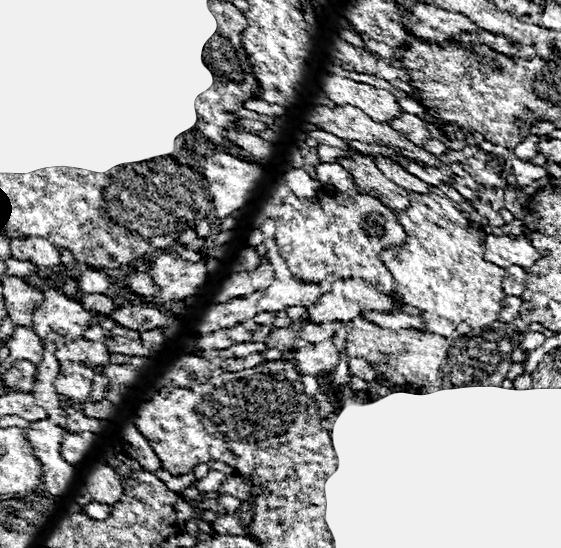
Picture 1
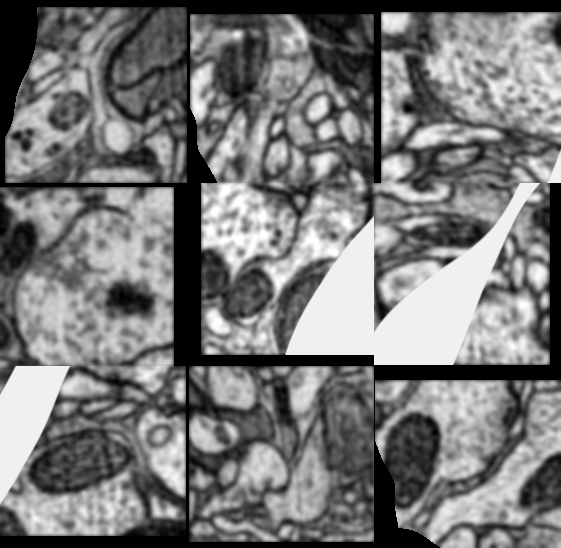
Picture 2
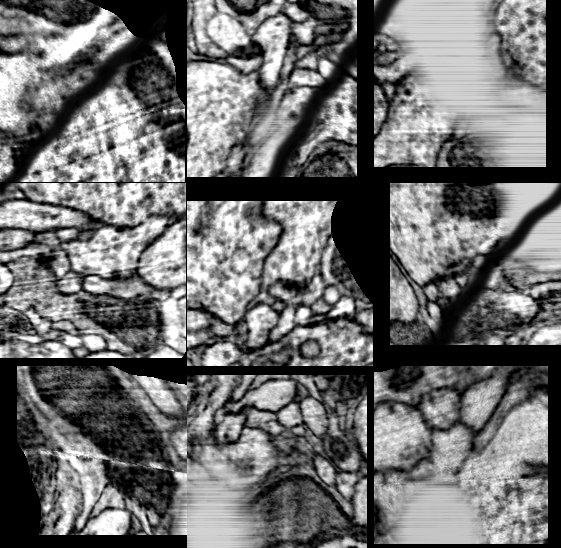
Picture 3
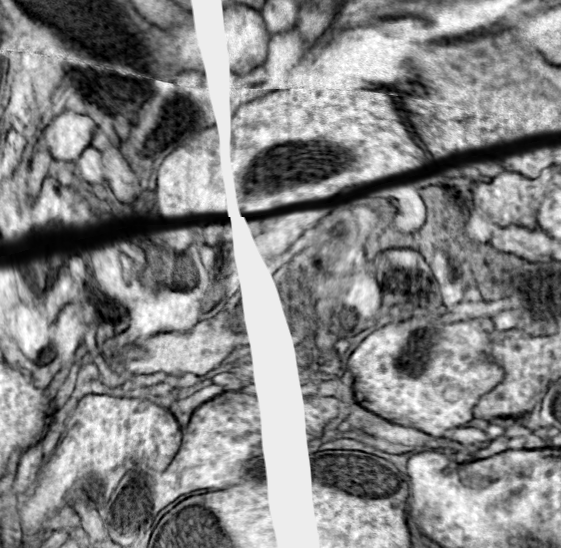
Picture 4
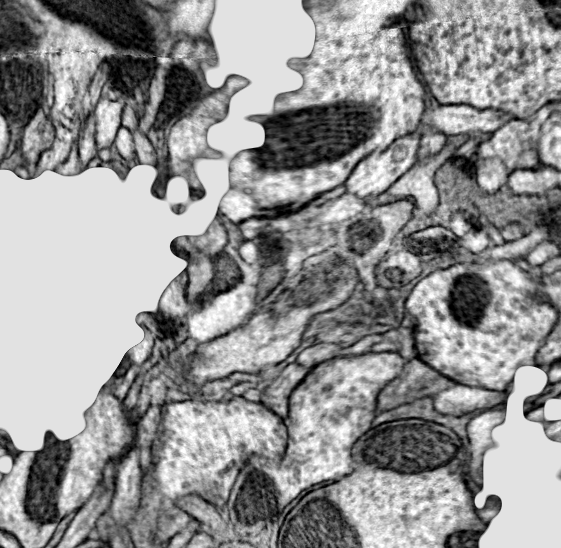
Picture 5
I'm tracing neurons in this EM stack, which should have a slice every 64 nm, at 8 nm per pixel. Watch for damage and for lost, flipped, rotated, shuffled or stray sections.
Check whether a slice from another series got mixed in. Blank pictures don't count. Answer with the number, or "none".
1

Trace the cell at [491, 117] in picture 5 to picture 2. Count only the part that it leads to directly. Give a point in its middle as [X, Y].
[446, 133]

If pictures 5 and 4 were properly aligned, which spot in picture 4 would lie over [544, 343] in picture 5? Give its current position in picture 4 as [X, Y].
[485, 398]

